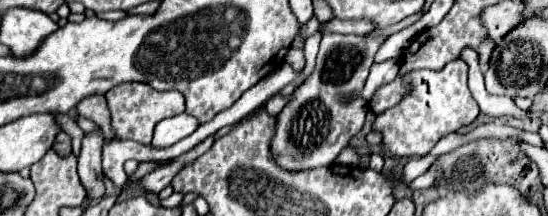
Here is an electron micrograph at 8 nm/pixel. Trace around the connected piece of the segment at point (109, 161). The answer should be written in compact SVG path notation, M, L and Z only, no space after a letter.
M106 142L102 150L102 170L120 190L128 190L128 186L132 186L130 178L124 174L124 168L122 168L124 162L130 158L138 162L168 160L170 148L152 150L150 146L142 146L136 142Z

